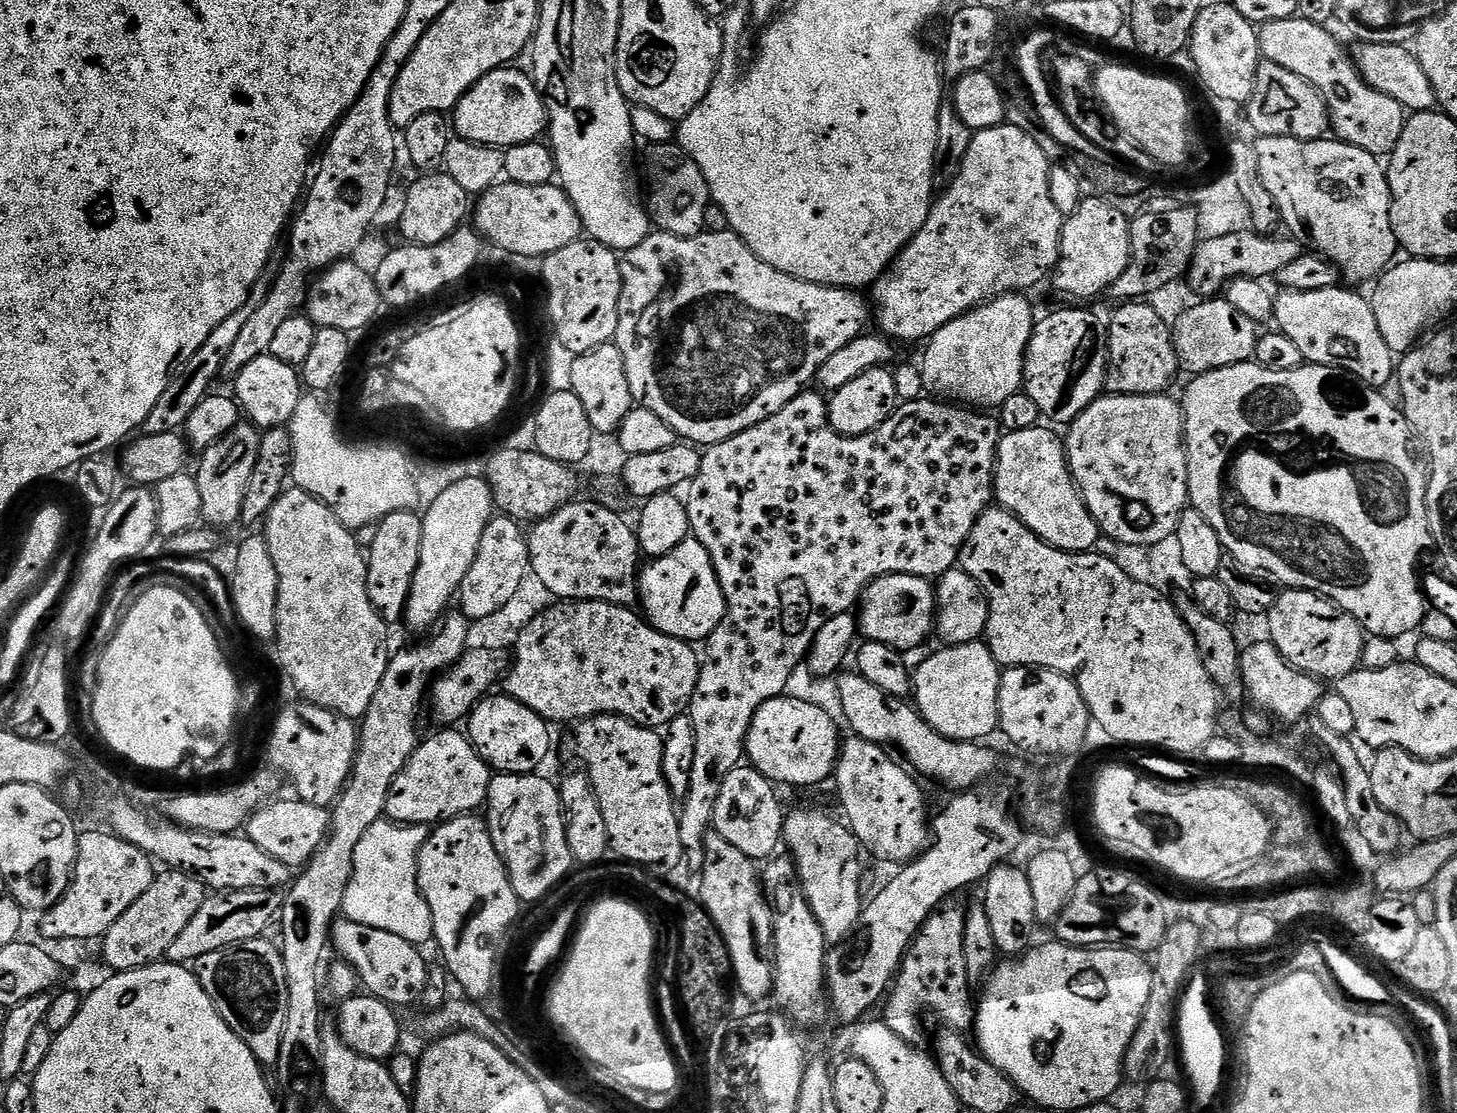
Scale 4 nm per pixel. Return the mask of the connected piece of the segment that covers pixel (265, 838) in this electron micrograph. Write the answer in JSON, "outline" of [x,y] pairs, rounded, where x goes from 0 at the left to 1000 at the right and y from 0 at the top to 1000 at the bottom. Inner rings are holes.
{"outline":[[[205,717],[187,718],[174,731],[169,741],[169,750],[183,767],[191,771],[198,782],[206,782],[219,765],[225,753],[226,730]]]}

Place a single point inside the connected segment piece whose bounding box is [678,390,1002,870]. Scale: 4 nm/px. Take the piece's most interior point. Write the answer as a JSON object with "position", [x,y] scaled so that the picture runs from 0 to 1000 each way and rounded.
{"position":[548,466]}

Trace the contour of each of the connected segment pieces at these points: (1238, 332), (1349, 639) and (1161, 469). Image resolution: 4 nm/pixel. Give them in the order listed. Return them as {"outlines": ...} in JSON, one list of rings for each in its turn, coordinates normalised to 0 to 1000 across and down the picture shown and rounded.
{"outlines":[[[[839,268],[824,269],[807,288],[804,297],[809,330],[812,333],[813,331],[815,336],[836,332],[845,327],[856,327],[862,319],[863,293]]],[[[881,530],[876,535],[869,554],[872,578],[887,600],[903,607],[907,613],[916,613],[933,599],[935,580],[938,574],[936,563],[924,548],[903,532]]],[[[756,354],[749,365],[745,368],[743,368],[743,372],[739,377],[736,378],[732,388],[733,420],[736,424],[736,429],[739,430],[739,438],[741,440],[741,446],[744,448],[744,453],[748,458],[750,465],[752,466],[753,473],[755,473],[756,479],[760,484],[761,482],[767,490],[780,489],[787,492],[790,489],[797,487],[798,483],[807,480],[810,463],[817,453],[815,447],[815,406],[813,403],[813,367],[809,358],[804,359],[802,354],[794,354],[793,356],[764,356],[763,354]]]]}

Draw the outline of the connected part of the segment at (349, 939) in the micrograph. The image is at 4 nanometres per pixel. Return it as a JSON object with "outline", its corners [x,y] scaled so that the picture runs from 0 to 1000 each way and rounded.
{"outline":[[[235,825],[231,826],[228,832],[226,842],[227,851],[231,852],[231,855],[235,865],[240,866],[244,872],[244,880],[248,885],[251,887],[252,894],[259,895],[261,898],[264,898],[266,902],[275,904],[275,902],[285,903],[288,898],[290,889],[292,889],[294,881],[294,863],[291,863],[291,859],[286,849],[279,846],[279,843],[273,843],[273,839],[268,839],[268,836],[257,836],[257,832],[248,832],[242,827]]]}

